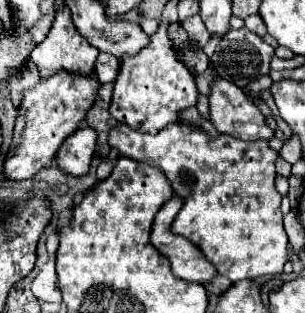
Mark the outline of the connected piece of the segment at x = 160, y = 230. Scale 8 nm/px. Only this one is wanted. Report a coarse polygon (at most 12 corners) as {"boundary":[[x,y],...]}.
{"boundary":[[182,199],[156,215],[152,245],[184,281],[210,283],[218,271],[188,239],[170,233]]}

